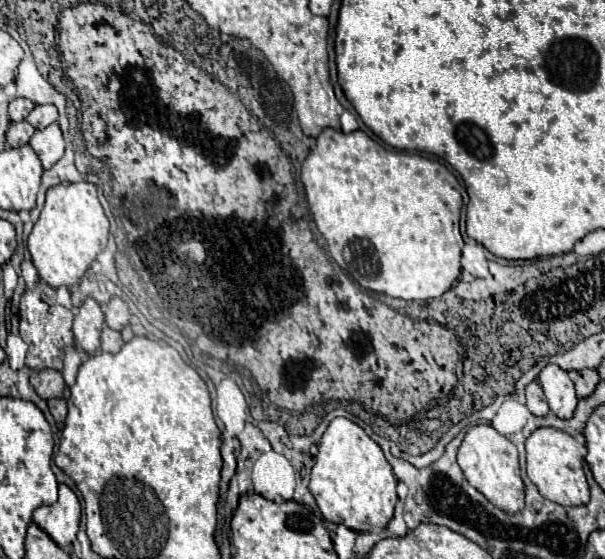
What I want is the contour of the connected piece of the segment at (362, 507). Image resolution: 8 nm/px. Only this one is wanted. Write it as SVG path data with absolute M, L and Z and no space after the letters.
M334 418L318 442L318 456L314 460L316 462L310 478L310 492L314 494L316 504L328 522L344 524L350 530L362 530L362 532L382 530L388 526L388 522L394 516L394 506L398 502L396 476L392 472L392 466L384 458L382 448L366 434L362 426L358 426L348 418Z

